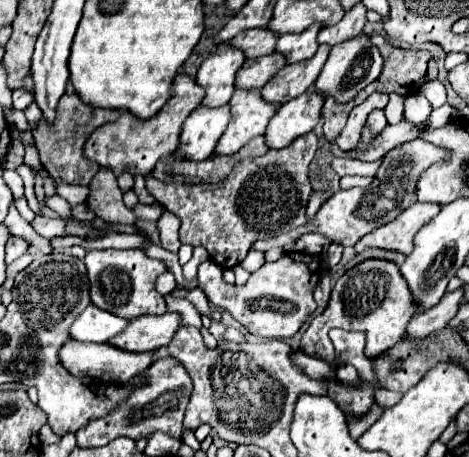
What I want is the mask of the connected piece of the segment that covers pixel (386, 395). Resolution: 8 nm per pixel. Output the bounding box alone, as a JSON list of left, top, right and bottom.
[376,388,402,408]

